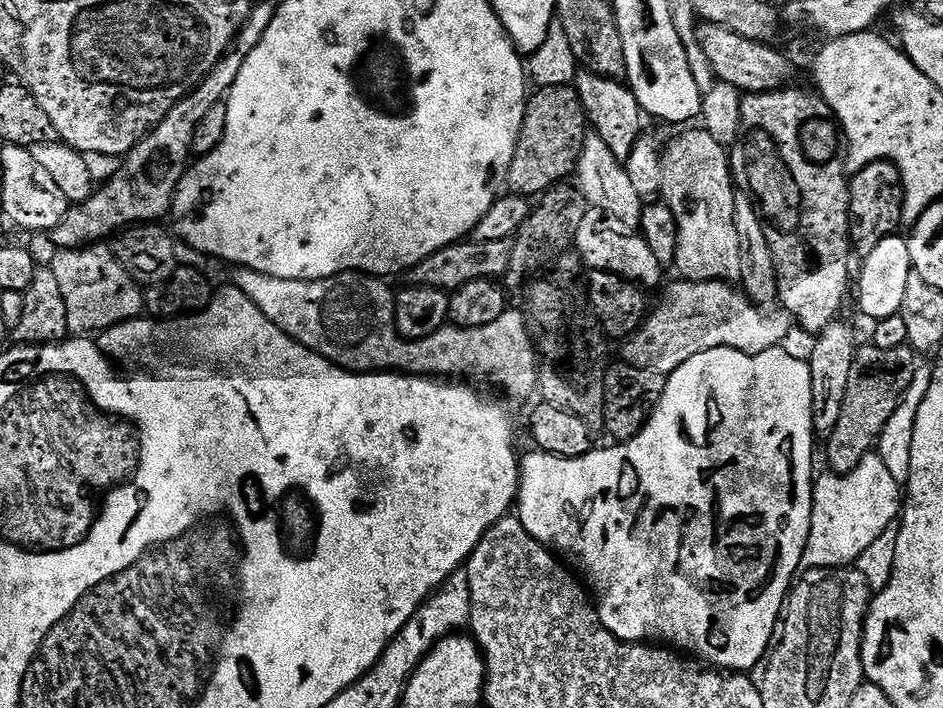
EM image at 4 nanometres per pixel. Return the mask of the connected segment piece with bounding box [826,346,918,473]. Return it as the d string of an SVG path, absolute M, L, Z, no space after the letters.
M861 347L857 351L850 370L850 382L846 386L846 398L842 402L842 414L838 414L838 422L826 440L829 464L827 467L833 473L854 470L879 445L886 422L890 422L890 416L894 414L894 410L898 410L910 382L914 382L918 356L911 347L894 350L867 347Z

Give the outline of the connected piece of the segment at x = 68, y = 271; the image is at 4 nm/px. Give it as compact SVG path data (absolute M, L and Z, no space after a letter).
M60 250L50 261L58 286L62 286L62 298L66 298L69 325L80 334L99 334L116 324L127 324L145 311L145 289L111 251L96 251L100 250Z

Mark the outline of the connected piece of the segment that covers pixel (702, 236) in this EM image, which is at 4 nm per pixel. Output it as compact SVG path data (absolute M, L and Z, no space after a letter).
M693 127L691 130L684 130L677 140L672 140L668 144L668 149L663 149L662 161L664 165L664 173L662 174L662 200L667 204L668 209L674 214L676 219L676 263L674 265L675 271L678 270L679 274L685 280L723 280L725 282L731 281L742 270L742 262L744 261L744 245L745 242L738 234L738 228L735 226L735 198L738 195L738 189L732 185L732 164L728 161L729 149L725 145L720 144L711 137L709 131L703 127Z

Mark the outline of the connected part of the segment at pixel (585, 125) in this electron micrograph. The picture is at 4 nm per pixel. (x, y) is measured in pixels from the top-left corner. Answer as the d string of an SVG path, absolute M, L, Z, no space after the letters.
M541 87L537 92L537 96L535 93L528 101L528 112L524 115L520 141L506 181L507 187L515 195L525 198L539 197L560 181L567 181L575 173L576 166L580 162L580 155L584 153L584 139L590 134L588 115L584 112L580 94L575 87Z

